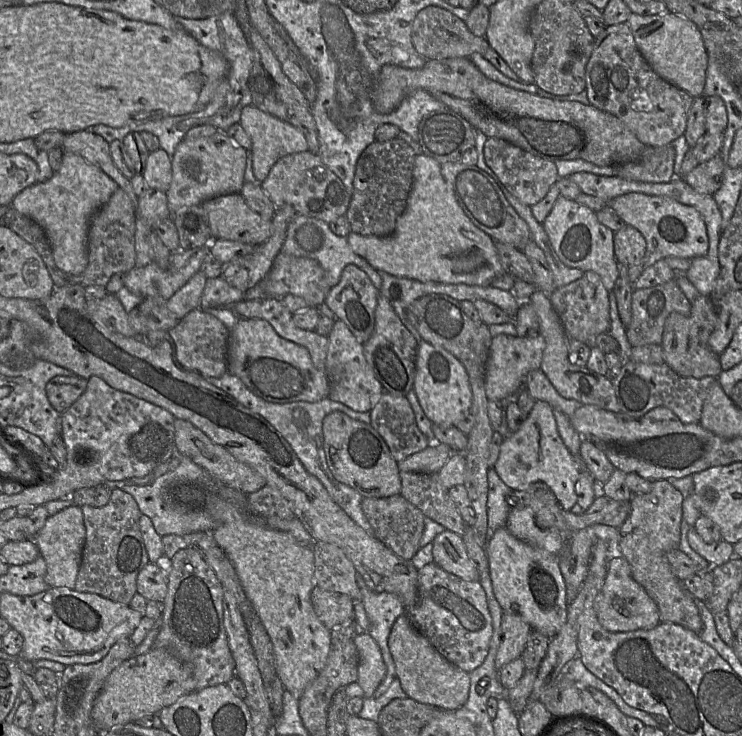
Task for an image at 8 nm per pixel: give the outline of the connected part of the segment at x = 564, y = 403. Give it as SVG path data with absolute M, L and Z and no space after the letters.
M540 368L528 374L523 387L529 391L536 401L545 401L553 409L560 410L568 417L572 416L575 410L583 405L576 400L562 397Z

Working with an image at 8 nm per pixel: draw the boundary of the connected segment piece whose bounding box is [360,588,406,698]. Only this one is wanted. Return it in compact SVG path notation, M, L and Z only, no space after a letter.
M364 589L361 601L369 620L368 633L379 645L387 673L372 697L382 696L396 679L396 667L389 649L388 638L393 624L399 616L405 614L406 607L393 593Z

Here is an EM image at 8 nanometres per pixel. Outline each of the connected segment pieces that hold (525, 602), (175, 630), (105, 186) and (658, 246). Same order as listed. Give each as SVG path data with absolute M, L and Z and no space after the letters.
M506 527L497 529L486 546L494 595L503 612L516 613L532 630L552 639L566 622L567 590L558 555L515 538Z
M192 548L177 551L171 559L167 594L162 604L162 624L152 649L163 649L191 670L195 691L227 684L235 675L223 621L224 588L216 573Z
M63 151L61 166L54 171L53 176L19 192L12 200L11 207L43 228L56 266L66 273L77 275L82 273L88 264L90 220L118 187L99 167L78 154Z
M631 192L618 196L611 201L605 201L595 196L581 193L576 199L594 212L610 207L621 219L636 228L646 240L646 253L640 263L628 267L628 276L631 283L648 267L658 260L667 257L693 259L704 256L709 247L707 229L701 214L693 207L679 203L669 197L651 196L639 192Z

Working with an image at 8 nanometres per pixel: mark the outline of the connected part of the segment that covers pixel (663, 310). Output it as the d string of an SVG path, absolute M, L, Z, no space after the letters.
M672 279L658 286L635 289L632 295L631 307L632 318L626 328L626 336L631 346L662 345L664 325L667 317L673 312L689 315L691 302L679 288L676 280Z

